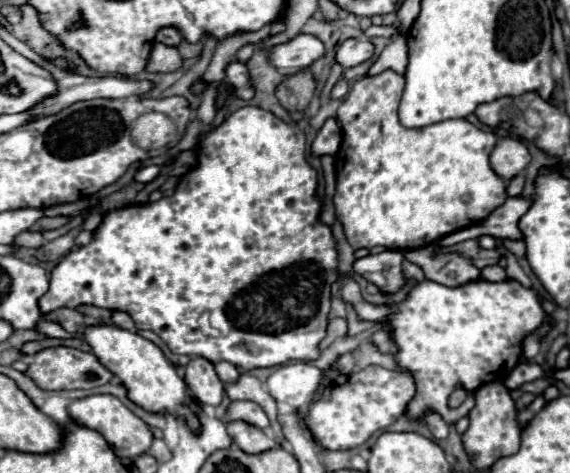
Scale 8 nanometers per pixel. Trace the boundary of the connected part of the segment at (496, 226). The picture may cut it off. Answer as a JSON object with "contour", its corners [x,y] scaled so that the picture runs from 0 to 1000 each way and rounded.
{"contour":[[[907,414],[907,419],[889,419],[882,436],[875,436],[851,469],[840,469],[833,482],[816,482],[816,486],[802,486],[781,503],[774,503],[767,516],[770,520],[791,520],[802,512],[816,512],[826,503],[840,503],[840,499],[865,499],[868,507],[882,507],[882,503],[896,503],[896,507],[914,507],[918,495],[907,478],[911,461],[928,444],[932,436],[932,419],[921,414]]]}

